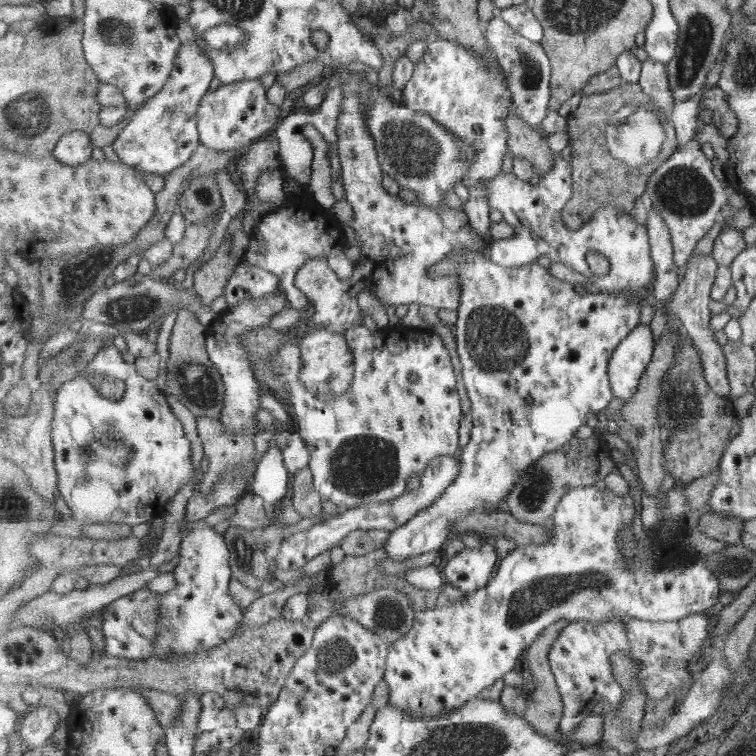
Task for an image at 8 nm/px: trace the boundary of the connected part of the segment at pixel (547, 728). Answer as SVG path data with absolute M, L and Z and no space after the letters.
M560 620L551 627L543 631L543 634L533 646L530 647L527 656L527 663L531 670L531 674L535 679L536 689L534 693L529 695L529 700L526 708L526 719L534 726L535 730L539 731L543 735L546 735L551 740L562 741L563 736L560 731L560 722L563 718L564 713L564 703L560 690L556 681L556 676L550 666L549 653L553 643L557 640L557 637L561 634L563 628L565 628L570 623L570 620Z

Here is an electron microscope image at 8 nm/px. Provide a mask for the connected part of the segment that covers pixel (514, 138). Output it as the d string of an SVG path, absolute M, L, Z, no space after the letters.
M514 100L513 106L511 106L508 115L505 117L504 123L506 124L506 128L508 128L508 133L510 136L508 143L514 158L519 157L520 159L527 159L528 161L531 161L536 167L536 170L539 171L541 178L546 175L546 172L551 172L554 164L556 163L557 154L553 152L551 148L549 148L549 140L547 140L547 135L541 129L533 128L525 119L520 118L518 112L516 111Z

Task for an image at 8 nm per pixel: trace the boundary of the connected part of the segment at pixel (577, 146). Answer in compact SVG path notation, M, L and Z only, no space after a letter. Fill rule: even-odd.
M622 83L603 93L582 96L576 109L567 119L568 136L567 143L571 147L571 170L573 170L573 194L567 206L561 210L561 222L569 230L577 230L583 223L589 221L595 212L607 205L617 208L619 212L631 214L635 200L645 197L647 194L648 180L650 176L678 150L678 140L674 123L662 113L659 106L653 103L653 98L647 95L641 88L628 86ZM625 104L648 105L664 129L665 138L659 147L657 156L647 164L640 166L627 166L621 161L609 155L605 147L605 126L609 123L609 116Z

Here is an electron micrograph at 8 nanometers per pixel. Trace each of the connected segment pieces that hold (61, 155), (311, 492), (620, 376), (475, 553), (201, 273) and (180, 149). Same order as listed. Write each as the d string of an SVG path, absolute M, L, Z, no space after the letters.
M83 130L67 132L57 143L54 157L63 164L79 166L85 164L93 156L94 144L90 133Z
M305 468L294 476L293 505L304 518L318 516L323 500L315 489L311 468Z
M642 323L619 344L608 366L615 398L627 401L637 394L641 377L652 361L655 347L651 326Z
M478 537L479 548L463 548L443 569L446 582L455 585L465 593L474 593L485 588L497 568L499 555L496 548Z
M231 238L222 241L207 265L201 263L193 274L193 289L201 297L204 305L211 306L215 298L224 294L234 270L243 261L244 256L232 258L228 255L229 252L231 252Z
M224 24L209 28L202 32L195 43L181 45L175 69L161 92L153 98L147 100L131 117L130 123L120 132L117 140L112 144L114 152L119 156L121 162L135 167L137 170L145 171L147 174L167 175L179 166L183 166L187 160L191 159L193 152L202 144L200 129L198 128L198 110L200 102L208 94L209 86L216 77L216 70L213 67L212 55L228 55L231 50L238 46L240 42L245 42L248 36L246 30L235 25Z

